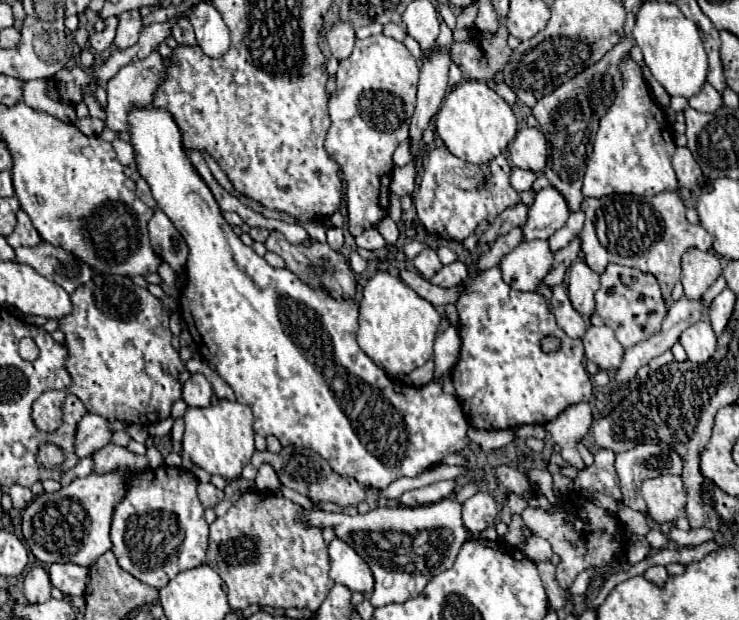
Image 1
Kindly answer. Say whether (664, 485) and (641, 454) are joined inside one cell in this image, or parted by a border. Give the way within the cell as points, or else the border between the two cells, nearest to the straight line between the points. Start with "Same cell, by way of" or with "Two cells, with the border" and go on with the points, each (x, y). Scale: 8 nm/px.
Two cells, with the border (646, 515), (647, 505), (641, 494), (642, 483), (644, 483), (644, 481), (647, 481), (648, 479), (655, 479), (660, 475), (672, 474), (681, 476)

